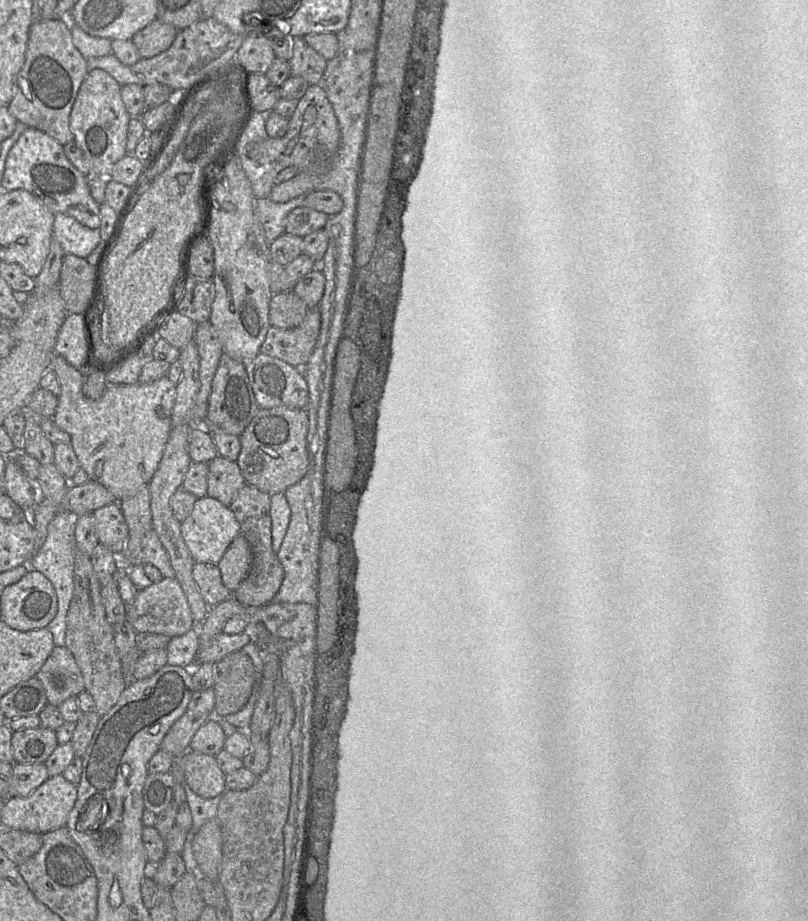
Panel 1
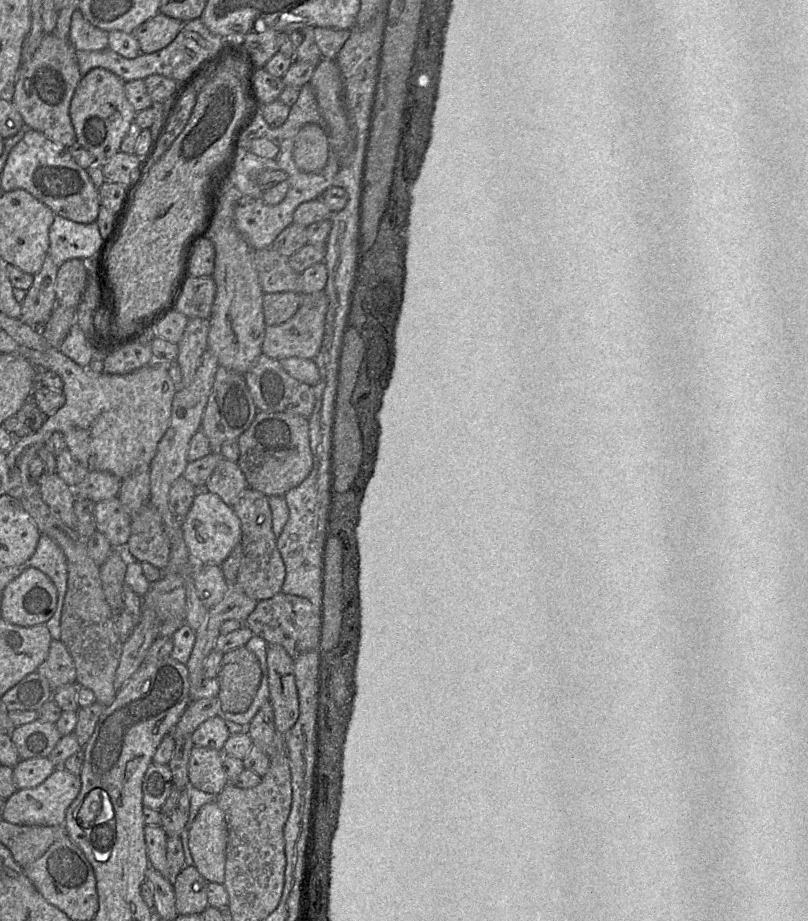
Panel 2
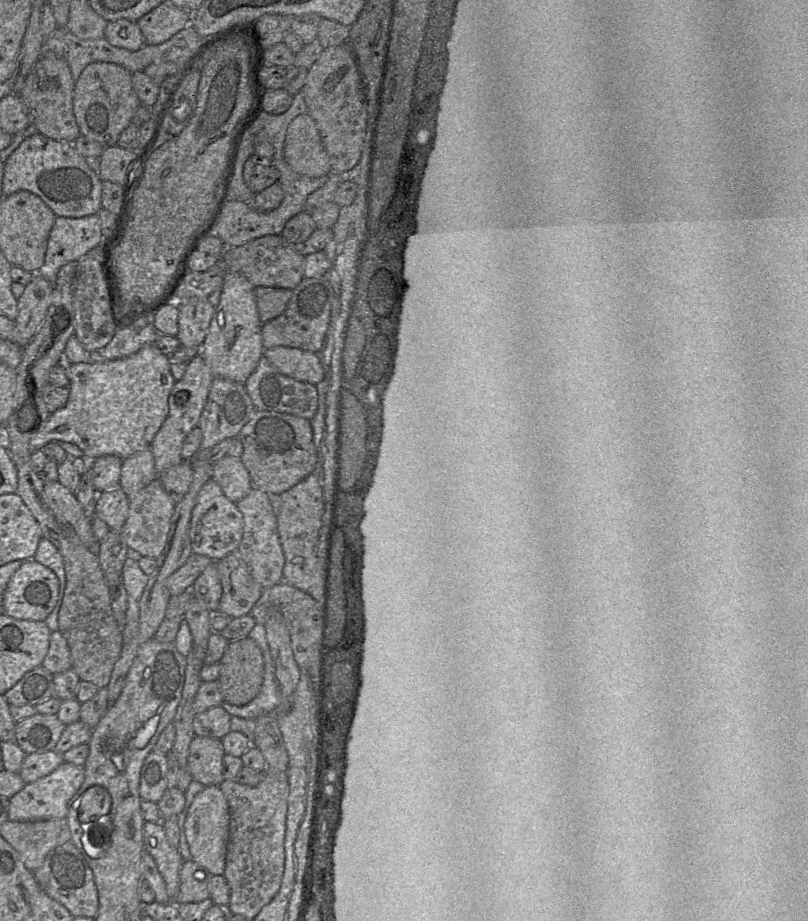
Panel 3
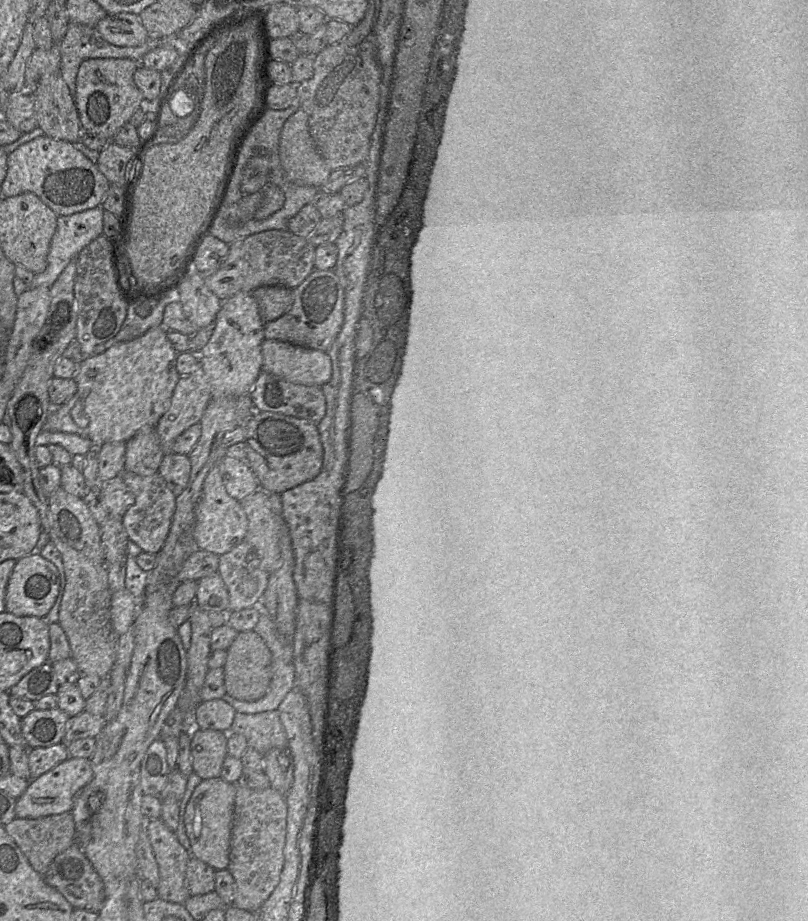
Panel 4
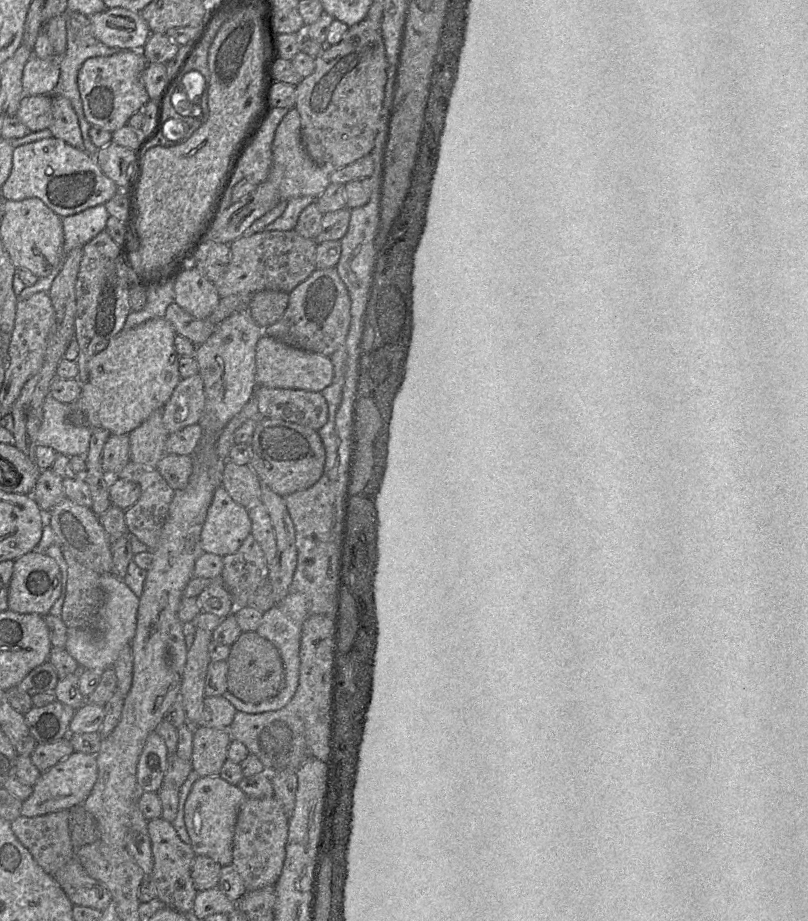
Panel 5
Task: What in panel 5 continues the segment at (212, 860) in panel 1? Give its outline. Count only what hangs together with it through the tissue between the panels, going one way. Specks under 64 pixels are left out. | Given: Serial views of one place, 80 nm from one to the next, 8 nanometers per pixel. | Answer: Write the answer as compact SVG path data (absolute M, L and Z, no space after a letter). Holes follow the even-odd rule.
M219 775L199 777L195 781L184 806L184 822L196 855L210 857L221 867L232 864L237 815L246 798L237 785L227 783Z

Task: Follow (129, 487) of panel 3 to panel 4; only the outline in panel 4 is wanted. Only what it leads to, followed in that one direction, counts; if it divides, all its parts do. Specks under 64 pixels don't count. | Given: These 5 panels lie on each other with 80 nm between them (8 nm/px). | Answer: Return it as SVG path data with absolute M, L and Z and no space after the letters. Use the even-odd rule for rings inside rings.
M143 428L126 442L124 470L148 476L158 473L165 453L155 428Z

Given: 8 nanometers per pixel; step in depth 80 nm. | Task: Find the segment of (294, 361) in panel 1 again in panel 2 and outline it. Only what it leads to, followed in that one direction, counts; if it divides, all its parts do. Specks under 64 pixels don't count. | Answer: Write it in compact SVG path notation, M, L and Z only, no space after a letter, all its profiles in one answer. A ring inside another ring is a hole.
M323 290L301 294L300 305L290 319L280 325L266 326L262 354L276 360L289 357L314 359L322 343L327 307L328 299Z

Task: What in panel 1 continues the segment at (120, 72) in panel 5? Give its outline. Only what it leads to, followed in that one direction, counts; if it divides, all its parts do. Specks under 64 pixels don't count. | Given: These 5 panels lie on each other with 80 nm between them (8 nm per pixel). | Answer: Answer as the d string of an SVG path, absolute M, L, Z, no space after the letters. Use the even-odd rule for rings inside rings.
M95 68L89 71L70 113L70 130L75 143L90 162L90 169L97 175L110 179L115 163L127 154L130 118L121 97L121 85L103 69Z

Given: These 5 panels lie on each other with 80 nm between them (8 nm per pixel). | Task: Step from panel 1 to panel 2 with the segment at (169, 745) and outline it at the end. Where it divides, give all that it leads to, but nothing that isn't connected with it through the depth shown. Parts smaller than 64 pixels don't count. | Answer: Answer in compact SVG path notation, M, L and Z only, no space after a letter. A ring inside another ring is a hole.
M218 697L192 700L170 734L174 739L192 735L203 722L221 713Z

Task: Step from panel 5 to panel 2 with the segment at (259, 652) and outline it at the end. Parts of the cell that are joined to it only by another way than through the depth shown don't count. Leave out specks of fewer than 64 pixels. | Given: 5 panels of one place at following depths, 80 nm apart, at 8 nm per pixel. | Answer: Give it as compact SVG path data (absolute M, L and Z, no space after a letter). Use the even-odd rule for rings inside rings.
M241 646L222 657L218 672L218 699L222 713L243 713L260 686L261 668L255 654Z

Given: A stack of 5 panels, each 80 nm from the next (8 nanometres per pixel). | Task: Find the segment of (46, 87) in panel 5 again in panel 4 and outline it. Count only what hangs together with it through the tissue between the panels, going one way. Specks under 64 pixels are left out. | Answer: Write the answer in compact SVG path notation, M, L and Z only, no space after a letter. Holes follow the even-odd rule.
M57 43L49 49L36 48L27 63L24 90L21 93L33 94L43 74L60 72L60 61L61 56Z

